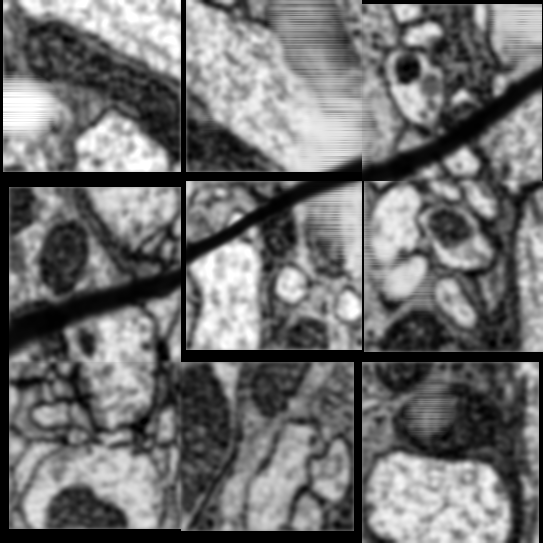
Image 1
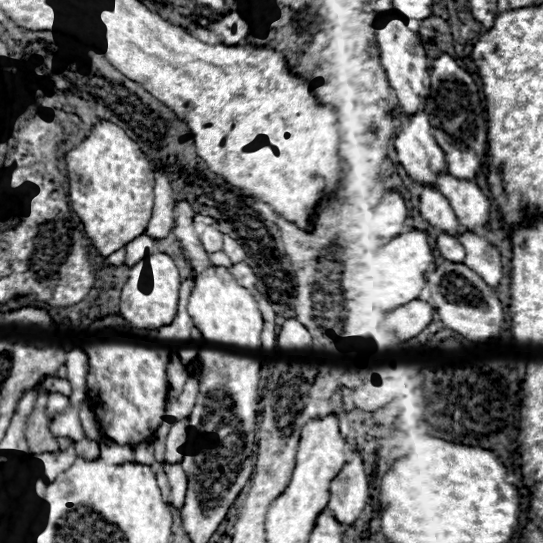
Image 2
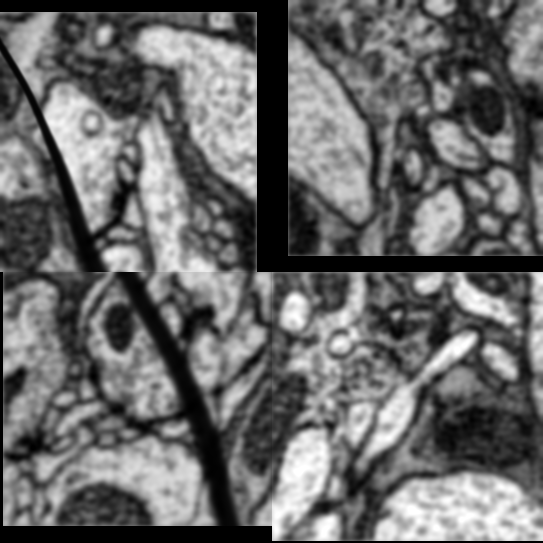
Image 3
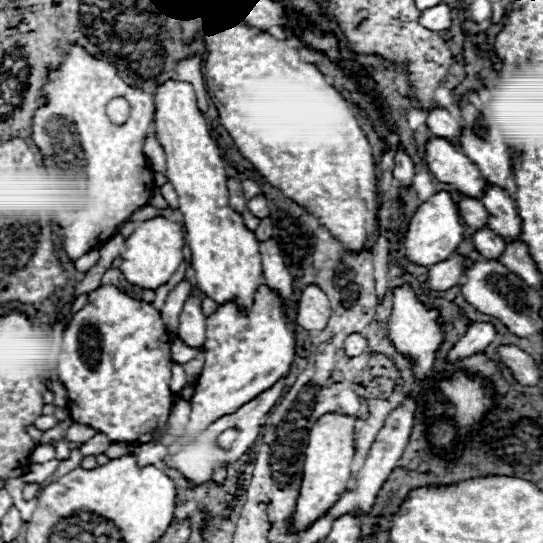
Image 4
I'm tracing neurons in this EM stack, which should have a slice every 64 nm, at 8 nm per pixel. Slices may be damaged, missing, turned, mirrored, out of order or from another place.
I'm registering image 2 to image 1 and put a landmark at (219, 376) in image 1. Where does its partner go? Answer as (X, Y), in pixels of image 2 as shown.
(238, 394)

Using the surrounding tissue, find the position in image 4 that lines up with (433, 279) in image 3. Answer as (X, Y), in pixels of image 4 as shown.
(441, 279)

